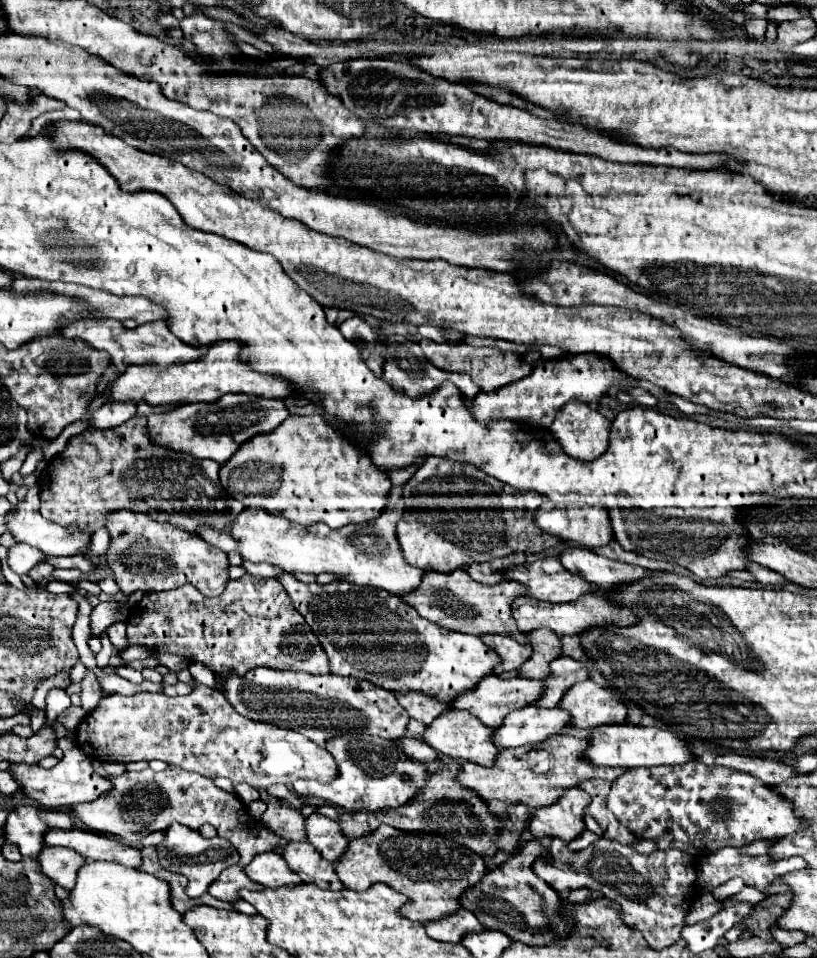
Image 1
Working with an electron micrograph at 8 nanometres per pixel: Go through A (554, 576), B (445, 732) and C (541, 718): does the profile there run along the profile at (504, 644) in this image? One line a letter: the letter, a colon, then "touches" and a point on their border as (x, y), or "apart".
A: apart
B: apart
C: apart

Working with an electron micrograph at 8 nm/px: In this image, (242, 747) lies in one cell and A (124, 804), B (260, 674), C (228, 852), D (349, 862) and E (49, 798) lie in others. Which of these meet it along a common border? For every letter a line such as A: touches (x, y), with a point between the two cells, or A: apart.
A: touches (191, 771)
B: touches (271, 723)
C: apart
D: apart
E: touches (84, 752)

